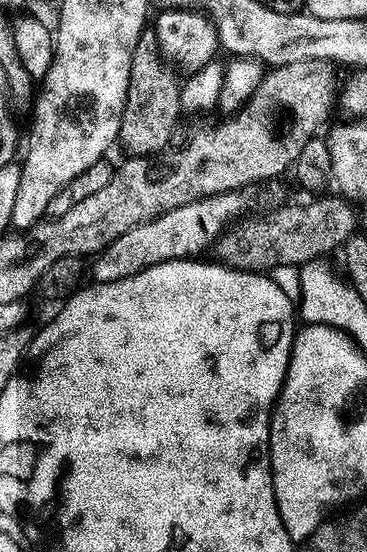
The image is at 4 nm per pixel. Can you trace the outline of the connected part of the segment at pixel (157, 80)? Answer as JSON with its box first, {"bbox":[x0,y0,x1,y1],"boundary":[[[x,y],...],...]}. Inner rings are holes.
{"bbox":[118,30,182,157],"boundary":[[[146,30],[138,38],[138,46],[134,46],[134,58],[130,58],[130,86],[126,90],[126,106],[122,110],[122,122],[118,137],[119,147],[128,151],[129,157],[156,156],[163,153],[172,144],[172,134],[177,131],[176,124],[182,119],[180,110],[180,84],[172,77],[173,71],[166,67],[166,61],[160,55],[160,47],[156,41],[155,31]]]}

